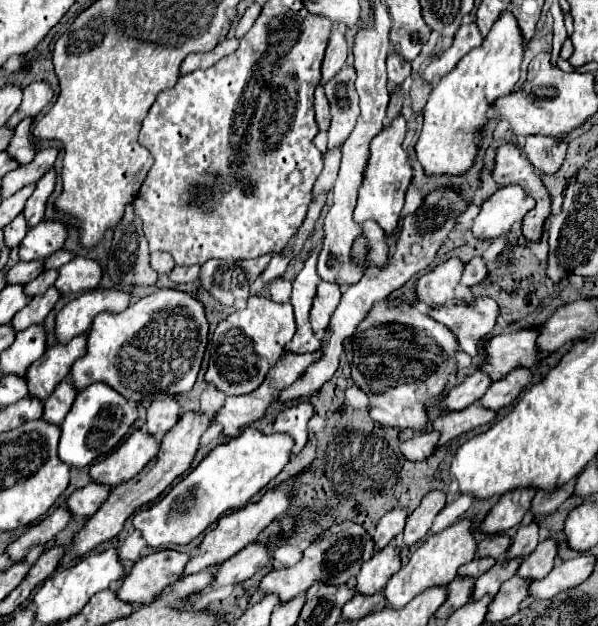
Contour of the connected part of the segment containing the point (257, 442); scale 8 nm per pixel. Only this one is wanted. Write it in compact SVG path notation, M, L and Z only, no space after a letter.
M247 426L241 436L213 448L203 462L177 482L159 502L133 514L133 526L141 532L147 546L159 548L167 544L185 546L203 534L227 510L237 510L249 502L269 480L273 480L289 460L293 438L287 434L261 434Z

